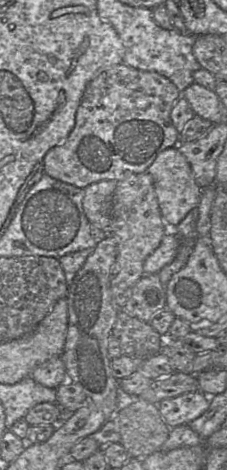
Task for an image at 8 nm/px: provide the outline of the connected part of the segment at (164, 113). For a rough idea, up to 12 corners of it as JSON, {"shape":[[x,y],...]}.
{"shape":[[124,63],[96,73],[44,173],[85,188],[178,145],[181,93]]}

